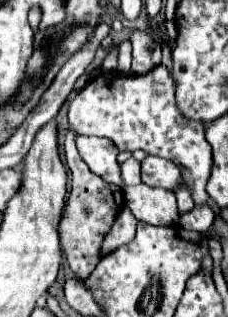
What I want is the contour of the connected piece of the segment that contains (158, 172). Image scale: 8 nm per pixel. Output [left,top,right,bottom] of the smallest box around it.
[141,155,181,191]

